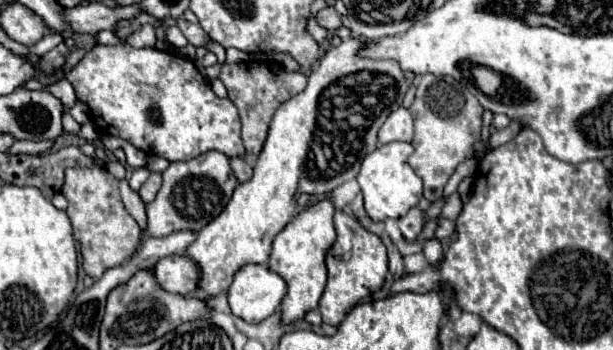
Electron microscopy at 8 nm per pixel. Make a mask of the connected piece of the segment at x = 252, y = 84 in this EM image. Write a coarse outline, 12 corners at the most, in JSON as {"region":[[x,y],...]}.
{"region":[[269,61],[225,63],[219,79],[239,109],[247,153],[263,149],[275,109],[303,73]]}

